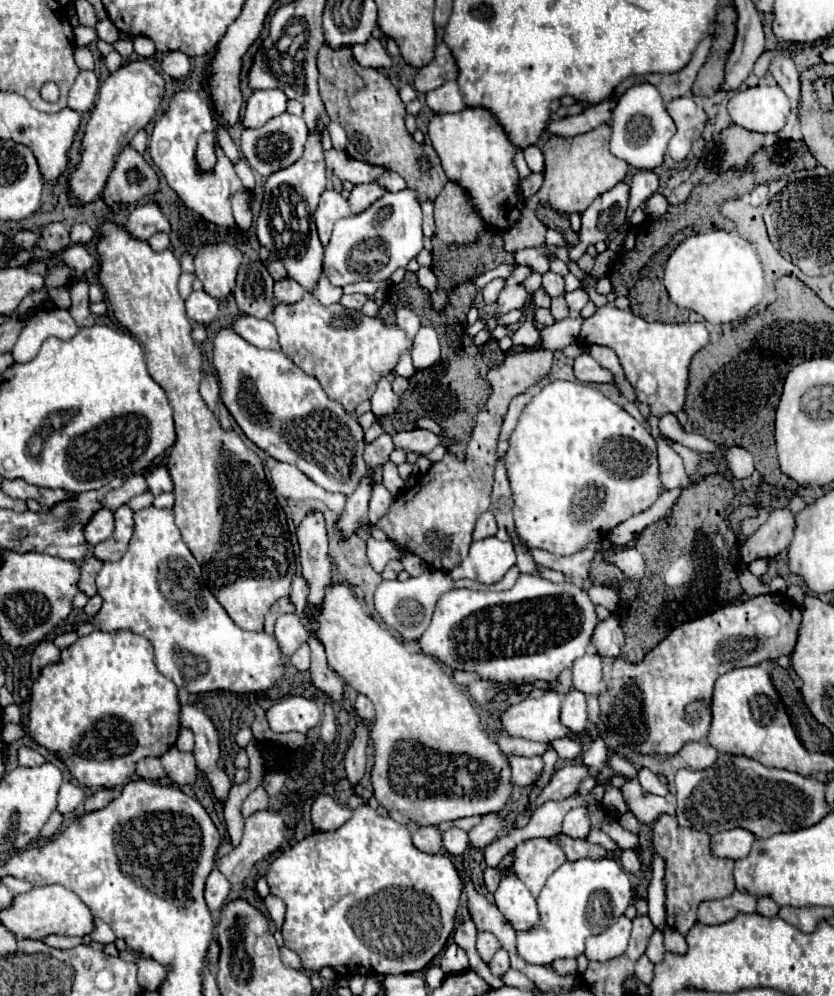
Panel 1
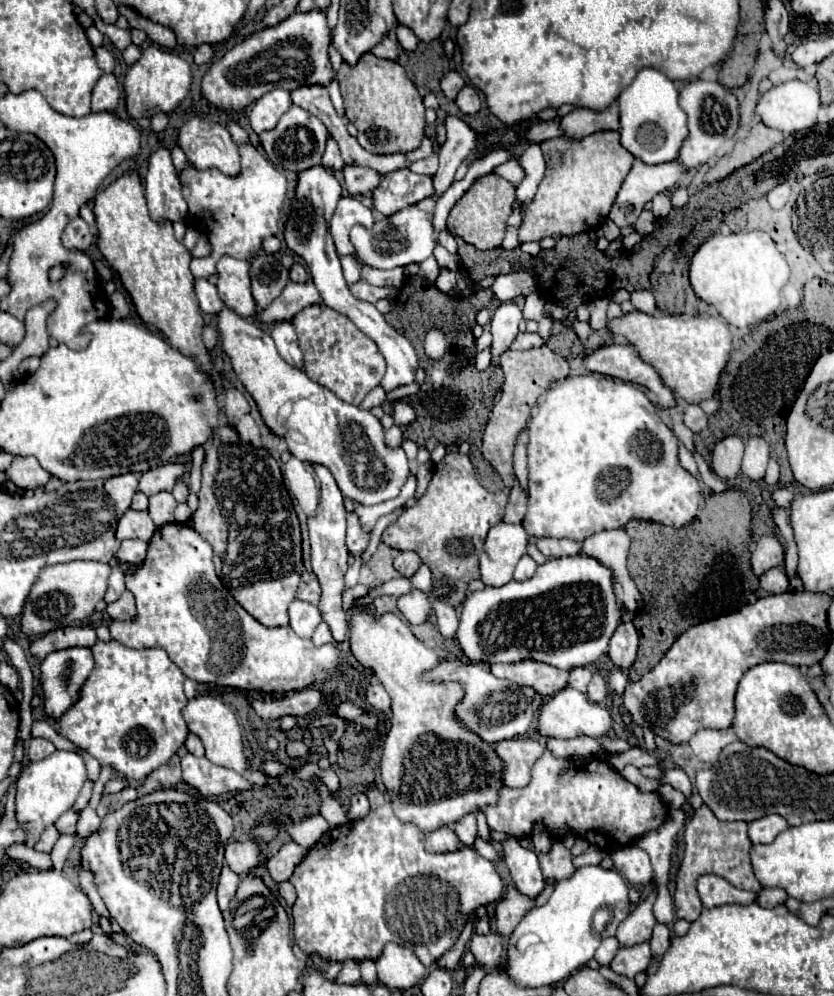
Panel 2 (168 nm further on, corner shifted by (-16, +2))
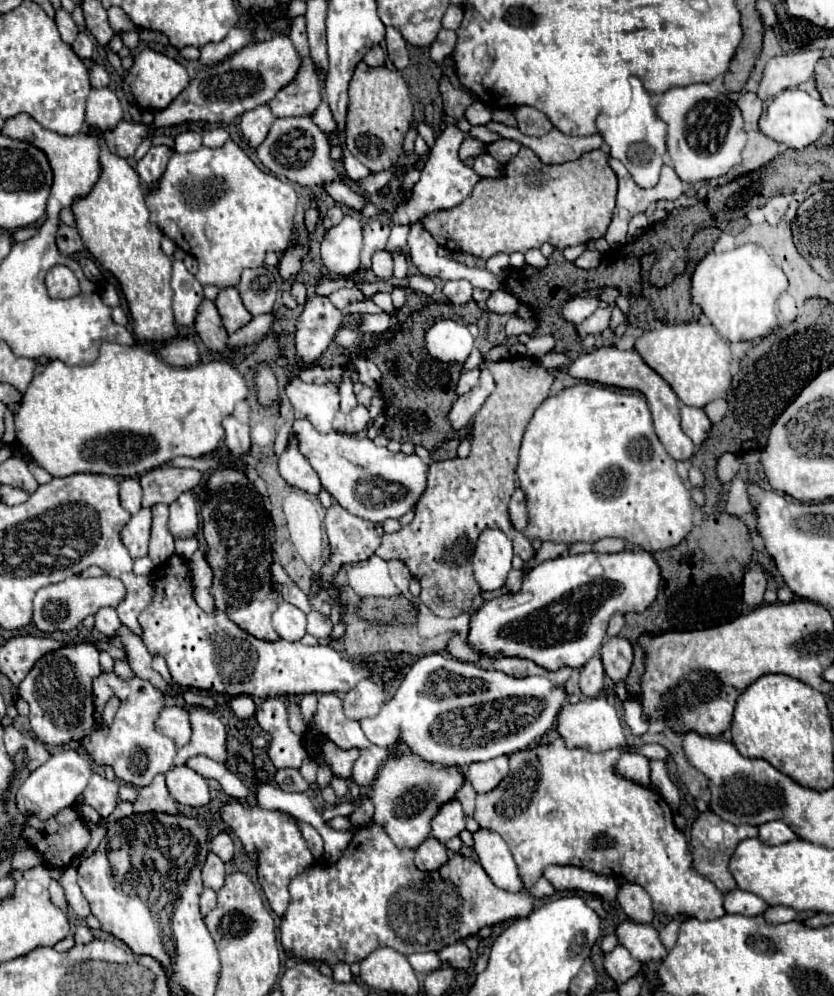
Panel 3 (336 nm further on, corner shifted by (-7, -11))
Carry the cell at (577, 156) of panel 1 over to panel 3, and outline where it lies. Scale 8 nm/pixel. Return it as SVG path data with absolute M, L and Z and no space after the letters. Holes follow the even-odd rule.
M519 149L515 159L505 165L505 175L489 179L483 177L473 187L471 195L463 199L459 205L451 209L437 209L427 213L421 223L423 227L437 239L437 243L449 251L461 249L463 253L471 253L481 259L489 259L495 253L525 253L531 247L541 247L543 243L551 243L557 249L565 249L571 245L587 243L591 239L605 237L605 231L611 223L617 195L617 177L607 165L607 155L601 149L583 153L577 161L561 163L561 165L543 165L531 149Z

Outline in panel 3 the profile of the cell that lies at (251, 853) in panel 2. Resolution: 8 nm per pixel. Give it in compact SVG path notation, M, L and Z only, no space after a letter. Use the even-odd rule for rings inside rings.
M209 853L207 861L203 865L203 871L201 871L203 885L219 891L223 887L223 883L225 883L225 875L227 875L225 873L225 863L215 853Z

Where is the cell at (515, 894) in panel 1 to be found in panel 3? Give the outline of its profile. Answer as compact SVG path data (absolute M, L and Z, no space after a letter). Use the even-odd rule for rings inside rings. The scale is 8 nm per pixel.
M479 827L473 833L473 849L479 857L481 867L497 887L513 893L523 891L523 881L519 879L513 855L499 833Z

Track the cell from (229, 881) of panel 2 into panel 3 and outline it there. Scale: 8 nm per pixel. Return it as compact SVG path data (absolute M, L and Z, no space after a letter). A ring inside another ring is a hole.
M203 889L201 893L201 901L199 901L199 907L201 907L201 915L207 915L217 903L217 893L213 889Z

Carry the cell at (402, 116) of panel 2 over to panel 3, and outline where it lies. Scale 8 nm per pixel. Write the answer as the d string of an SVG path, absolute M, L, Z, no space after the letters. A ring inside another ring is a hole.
M363 61L355 67L355 73L349 83L349 111L347 111L347 129L345 143L347 149L371 171L379 173L391 169L401 151L405 133L411 127L413 103L407 81L399 71L387 67L367 67Z

